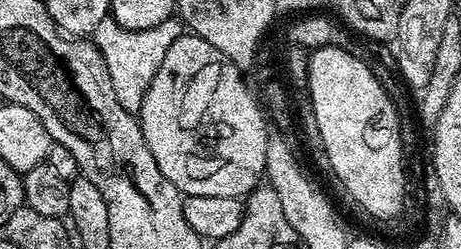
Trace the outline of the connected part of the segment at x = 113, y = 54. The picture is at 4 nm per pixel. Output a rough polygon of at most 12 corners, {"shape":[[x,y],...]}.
{"shape":[[107,16],[94,29],[120,108],[137,115],[184,23],[129,30]]}

